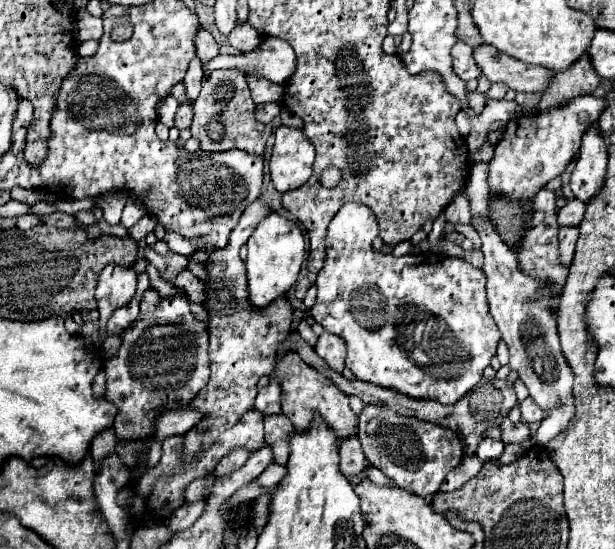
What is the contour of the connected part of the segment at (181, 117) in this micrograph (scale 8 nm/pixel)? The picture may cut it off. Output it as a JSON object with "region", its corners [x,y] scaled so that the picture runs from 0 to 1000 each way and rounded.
{"region":[[[293,189],[289,204],[283,211],[283,230],[289,237],[296,237],[296,233],[306,233],[309,222],[312,222],[312,193],[309,189]]]}

